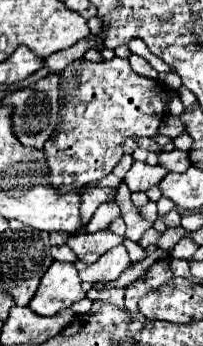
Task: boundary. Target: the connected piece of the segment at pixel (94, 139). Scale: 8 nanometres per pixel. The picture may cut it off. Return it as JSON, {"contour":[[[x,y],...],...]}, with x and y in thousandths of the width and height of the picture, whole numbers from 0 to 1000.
{"contour":[[[557,165],[547,176],[488,176],[448,182],[429,171],[360,176],[330,188],[291,217],[291,332],[300,355],[281,361],[271,384],[222,408],[222,454],[241,471],[251,500],[251,535],[291,540],[300,558],[379,552],[458,523],[498,523],[517,506],[557,494],[557,483],[586,471],[606,448],[606,413],[626,396],[773,396],[793,338],[823,338],[823,303],[833,303],[833,269],[842,257],[793,246],[773,228],[695,223],[675,217],[626,171]]]}

